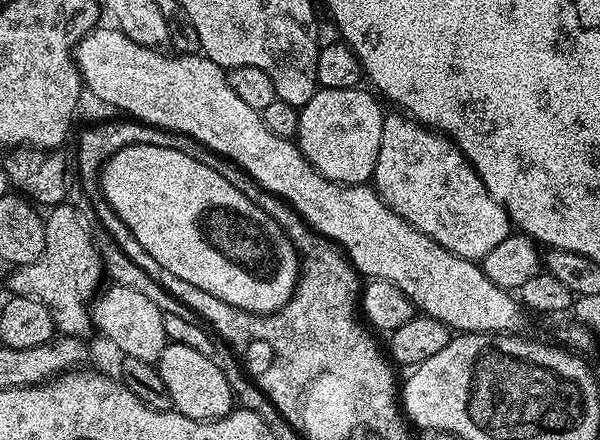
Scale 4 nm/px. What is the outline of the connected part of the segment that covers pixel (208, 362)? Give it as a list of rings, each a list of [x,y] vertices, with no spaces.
[[[168,343],[156,364],[164,387],[168,387],[168,395],[172,395],[174,409],[188,419],[215,421],[227,417],[235,408],[232,387],[228,387],[228,379],[224,379],[224,371],[216,367],[213,357],[200,355],[200,351],[192,347]]]

